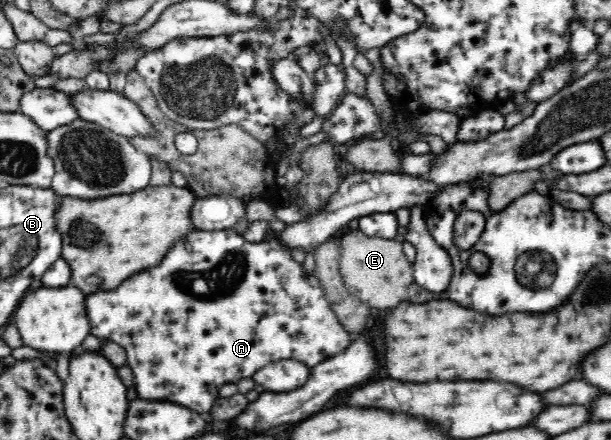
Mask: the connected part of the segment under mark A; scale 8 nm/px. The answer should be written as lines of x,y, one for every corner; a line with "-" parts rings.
193,230
183,244
179,242
167,254
167,258
163,260
163,264
159,268
145,271
145,274
141,272
141,274
125,280
118,290
112,292
98,291
87,295
85,307
87,307
87,316
90,322
90,334
99,339
109,339
116,342
125,349
126,362
133,373
132,387
139,398
150,401
174,402
194,411
197,410
203,415
207,414
215,399
220,397
219,392
224,385
236,384
243,376
252,378
267,364
277,362
277,360
295,359
312,369
320,362
343,352
349,346
352,336
339,324
339,319
330,308
319,277
314,272
305,270
303,263
295,260
291,252
292,250
285,245
285,242
279,241
277,238
269,240
269,242
253,243
245,240
236,230
215,230
215,232

